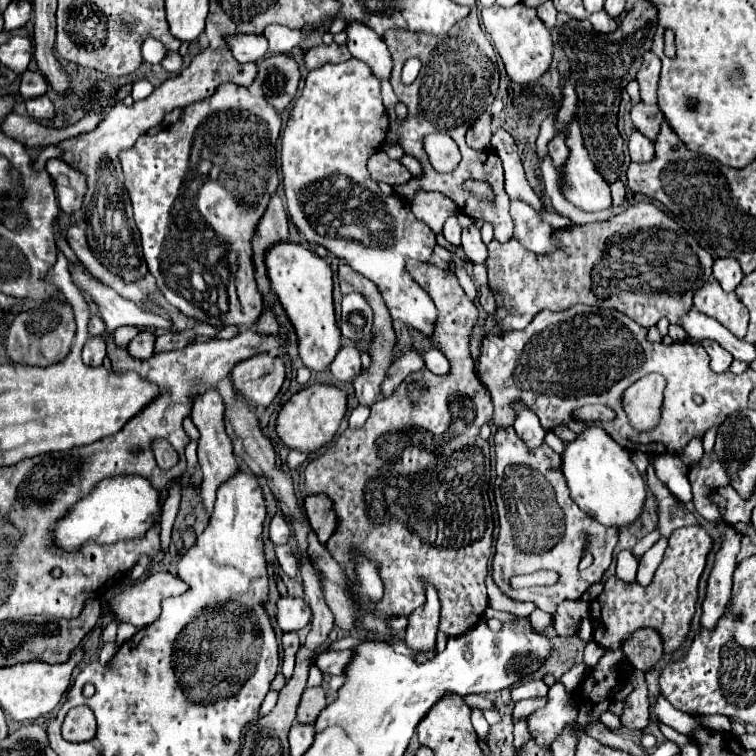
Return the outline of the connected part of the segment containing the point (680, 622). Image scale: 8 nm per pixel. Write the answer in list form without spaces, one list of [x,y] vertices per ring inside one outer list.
[[[700,525],[680,527],[672,533],[672,539],[670,539],[670,545],[666,547],[664,559],[658,565],[658,569],[654,573],[654,579],[648,587],[640,587],[638,583],[630,585],[630,583],[620,581],[618,577],[610,577],[604,583],[604,591],[600,593],[600,597],[596,597],[590,603],[590,621],[594,625],[594,641],[598,645],[606,647],[606,649],[620,649],[620,643],[626,637],[630,637],[636,629],[652,627],[652,629],[660,631],[660,635],[664,639],[664,653],[676,651],[684,643],[686,633],[690,629],[690,621],[692,621],[692,615],[694,615],[694,605],[696,605],[696,599],[698,599],[698,579],[704,571],[706,557],[710,553],[710,549],[712,549],[712,539]]]

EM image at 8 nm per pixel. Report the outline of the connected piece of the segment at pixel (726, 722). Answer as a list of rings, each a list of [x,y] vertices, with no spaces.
[[[706,715],[706,729],[712,731],[730,731],[730,719],[724,715]]]

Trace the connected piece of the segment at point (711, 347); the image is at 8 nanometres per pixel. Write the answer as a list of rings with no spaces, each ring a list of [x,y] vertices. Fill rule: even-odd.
[[[702,341],[702,347],[706,349],[706,353],[710,355],[710,367],[716,373],[726,373],[734,361],[734,357],[730,357],[730,353],[726,353],[726,349],[722,349],[716,341]]]

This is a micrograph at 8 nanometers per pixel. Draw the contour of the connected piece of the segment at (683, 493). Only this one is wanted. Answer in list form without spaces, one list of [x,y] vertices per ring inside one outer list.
[[[658,455],[656,457],[656,475],[658,479],[680,499],[680,503],[692,501],[692,489],[688,483],[688,467],[680,459],[680,455]]]

